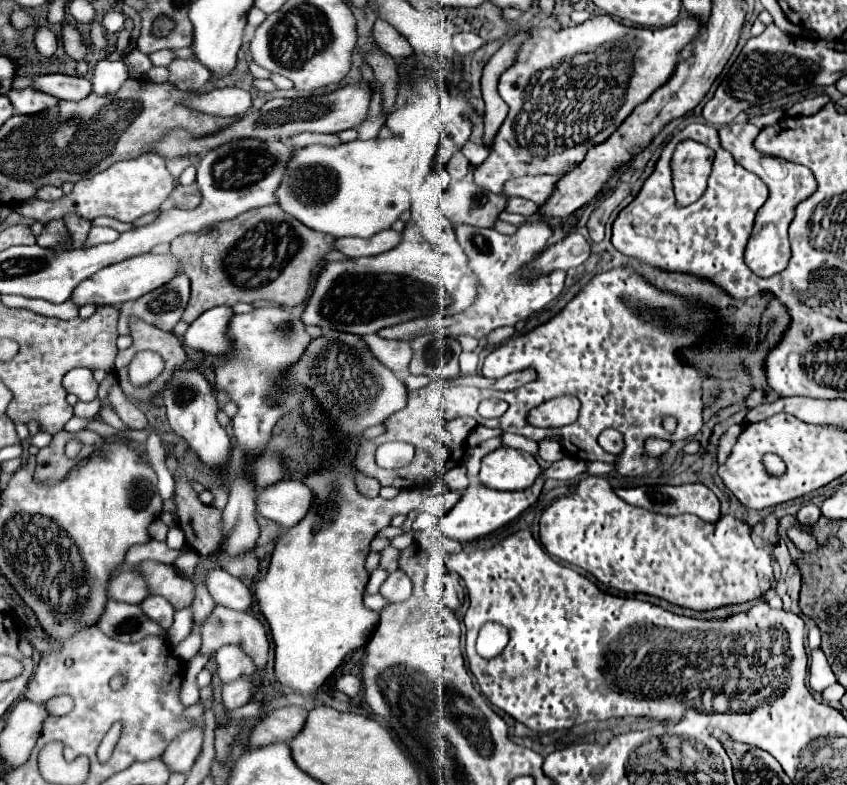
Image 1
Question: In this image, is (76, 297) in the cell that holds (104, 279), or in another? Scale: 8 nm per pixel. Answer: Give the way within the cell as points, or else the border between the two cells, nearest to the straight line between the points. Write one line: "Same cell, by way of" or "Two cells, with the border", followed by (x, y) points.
Same cell, by way of (93, 288)

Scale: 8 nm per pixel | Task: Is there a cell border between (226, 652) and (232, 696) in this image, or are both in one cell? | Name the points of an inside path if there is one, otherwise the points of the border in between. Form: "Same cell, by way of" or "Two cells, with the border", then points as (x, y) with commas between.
Two cells, with the border (224, 685), (230, 684), (231, 682), (236, 682), (239, 678), (252, 677)

